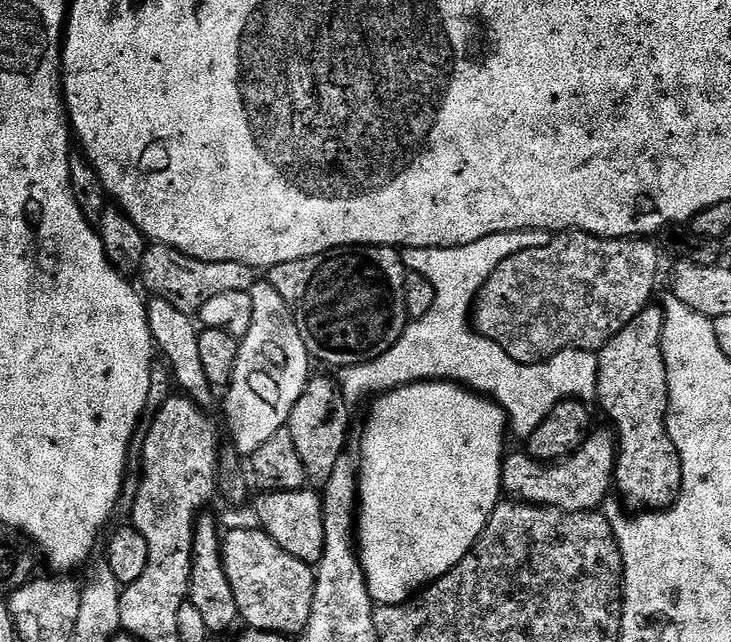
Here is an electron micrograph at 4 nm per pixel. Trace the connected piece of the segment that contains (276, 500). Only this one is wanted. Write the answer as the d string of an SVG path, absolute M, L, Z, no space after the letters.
M305 486L298 490L282 490L281 492L265 492L257 495L254 507L260 527L286 554L294 554L298 562L306 562L313 566L319 564L322 558L322 550L326 550L326 526L324 525L324 515L322 506L324 505L321 493Z

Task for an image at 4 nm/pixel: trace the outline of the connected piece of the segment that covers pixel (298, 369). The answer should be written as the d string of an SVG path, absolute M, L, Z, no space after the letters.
M264 278L257 279L251 294L254 322L239 341L238 362L226 392L228 397L224 400L235 449L244 458L252 457L258 446L263 446L273 434L286 427L310 379L310 357L302 342L302 334L298 334L294 314L290 306L286 306L286 298L282 298L282 294L278 294L278 290Z

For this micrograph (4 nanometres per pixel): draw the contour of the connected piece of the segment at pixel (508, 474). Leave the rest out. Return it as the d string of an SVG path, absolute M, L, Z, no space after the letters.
M593 431L587 442L566 460L541 463L527 451L509 451L502 468L503 491L513 500L541 504L543 508L557 508L563 512L597 511L609 499L608 491L613 491L616 475L618 440L608 432Z

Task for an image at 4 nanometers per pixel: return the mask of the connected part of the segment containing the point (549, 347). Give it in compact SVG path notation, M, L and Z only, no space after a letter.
M562 232L553 235L552 241L546 246L522 250L501 262L498 270L494 270L494 274L490 274L490 278L480 287L476 303L472 306L470 323L478 335L486 337L490 342L498 342L498 346L502 346L502 350L506 350L506 354L519 364L542 364L564 348L581 348L587 352L599 353L606 342L610 342L610 338L614 338L614 334L622 330L622 326L638 318L640 311L653 303L652 291L655 290L656 279L660 276L660 252L652 243L648 238L611 240L605 236L591 236L589 232Z

